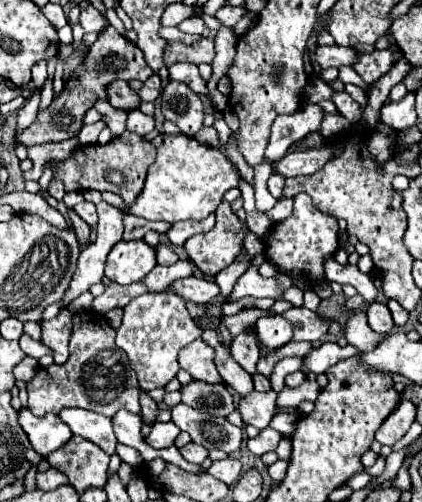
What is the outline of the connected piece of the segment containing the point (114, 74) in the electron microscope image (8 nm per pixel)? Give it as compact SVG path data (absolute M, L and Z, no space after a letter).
M107 26L99 38L89 46L89 52L85 56L85 62L79 70L79 76L73 78L73 82L67 84L67 90L55 98L45 112L37 114L37 120L31 128L21 132L17 136L17 142L29 146L45 144L45 142L61 142L67 138L73 138L81 130L83 114L93 106L97 96L103 96L103 90L113 80L141 80L145 82L149 76L153 76L153 70L147 68L147 62L143 60L143 52L129 42L125 36L121 36L113 26Z

